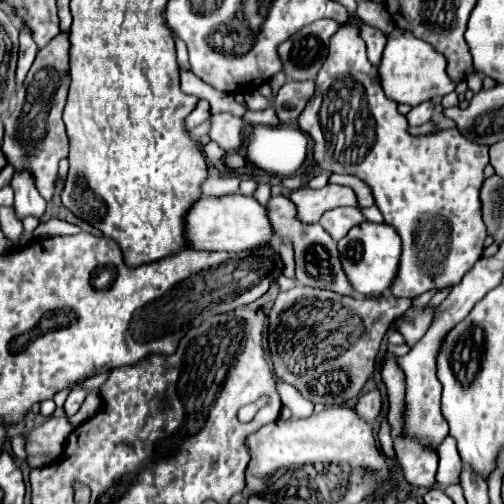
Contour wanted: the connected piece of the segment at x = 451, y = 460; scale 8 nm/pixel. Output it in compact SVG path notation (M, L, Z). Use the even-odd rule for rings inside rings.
M448 436L438 450L438 472L436 472L436 480L440 486L450 486L450 484L460 484L460 456L456 450L454 440Z

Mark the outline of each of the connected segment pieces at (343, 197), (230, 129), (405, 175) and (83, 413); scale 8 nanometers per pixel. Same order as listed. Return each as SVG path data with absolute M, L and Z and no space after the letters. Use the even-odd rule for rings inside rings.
M326 184L320 190L300 188L288 196L296 204L296 216L300 216L302 224L316 224L326 210L338 206L358 206L356 196L350 188L338 184Z
M228 112L212 116L210 118L210 130L208 130L210 140L214 140L220 148L226 152L238 150L242 144L242 118L232 116Z
M344 24L332 36L330 56L318 74L312 100L298 118L298 128L312 136L314 158L320 168L358 176L370 186L384 224L390 224L402 238L400 270L390 288L394 296L416 298L434 288L454 286L478 262L488 236L480 216L480 184L488 164L488 146L464 138L456 128L412 136L406 116L398 112L398 104L384 96L378 70L366 58L366 44L356 26Z
M90 392L90 394L86 396L86 400L84 400L82 408L80 408L72 418L70 418L70 422L72 422L74 426L78 426L78 424L82 424L84 420L88 420L88 416L92 418L92 416L98 412L98 408L100 408L98 394L96 394L96 392Z

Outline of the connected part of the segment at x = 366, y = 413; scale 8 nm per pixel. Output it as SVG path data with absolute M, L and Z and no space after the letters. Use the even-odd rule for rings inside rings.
M370 390L370 392L362 394L362 396L358 396L354 410L356 410L356 414L360 418L364 418L364 422L374 422L376 416L380 416L380 410L382 410L380 392L378 390Z

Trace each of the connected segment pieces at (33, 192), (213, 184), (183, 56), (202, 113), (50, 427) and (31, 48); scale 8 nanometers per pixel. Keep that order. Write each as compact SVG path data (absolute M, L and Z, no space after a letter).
M16 172L10 186L14 188L14 212L18 220L28 216L40 218L46 212L46 200L38 194L34 178L28 172Z
M208 176L208 180L204 180L202 184L202 194L204 196L222 196L235 194L239 190L241 179L234 178L216 178L216 176Z
M173 32L172 38L175 42L177 62L179 67L190 70L188 52L185 43L182 40L178 40L180 38L178 38Z
M200 100L198 102L198 106L196 106L196 110L186 118L186 130L192 130L192 128L196 128L196 126L200 126L204 120L208 120L210 118L210 104L206 102L206 100Z
M50 416L44 424L22 434L26 440L26 452L30 456L34 456L34 454L60 456L60 452L64 450L66 438L72 430L74 430L74 426L68 422L66 416L60 416L60 418Z
M20 26L20 54L18 54L18 70L16 70L18 84L22 84L26 72L30 70L30 66L36 58L36 52L38 52L38 46L32 40L32 34L28 32L28 28Z

